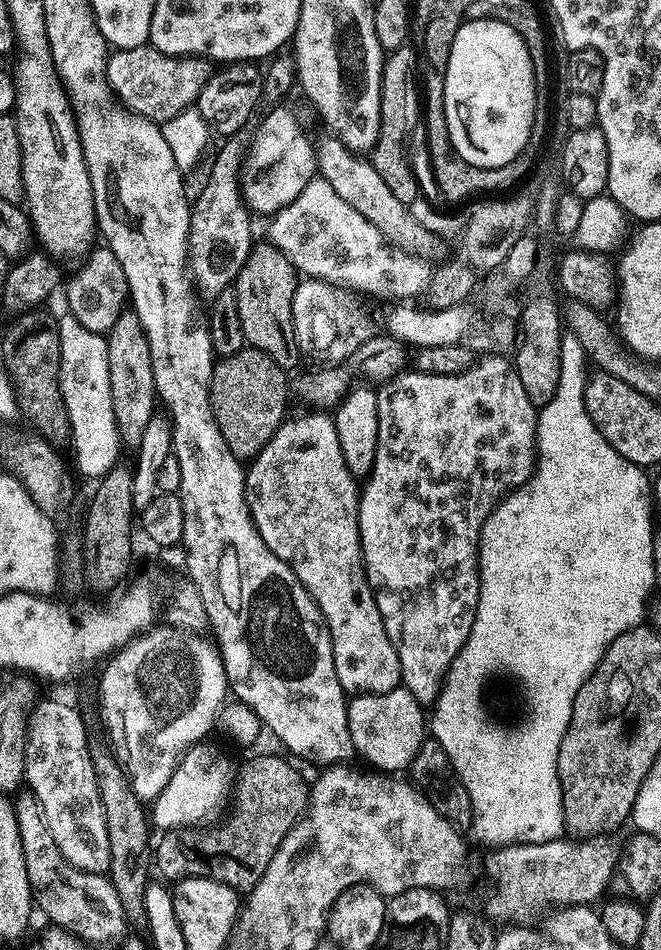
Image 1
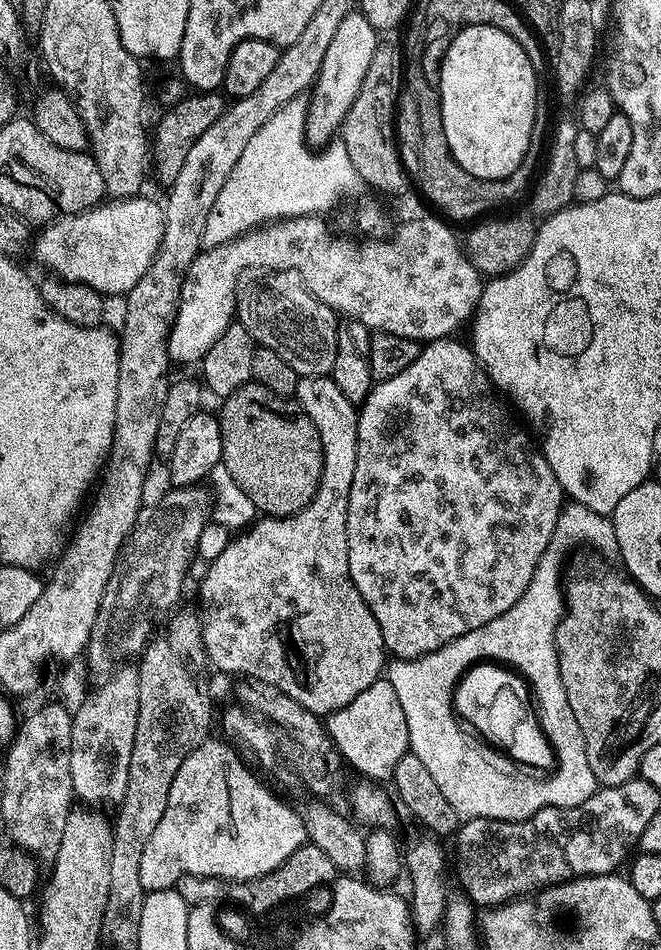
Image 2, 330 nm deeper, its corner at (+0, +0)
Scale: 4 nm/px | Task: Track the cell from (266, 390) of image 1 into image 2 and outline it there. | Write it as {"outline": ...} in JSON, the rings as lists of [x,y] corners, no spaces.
{"outline":[[[255,382],[246,383],[234,394],[223,397],[221,404],[224,405],[218,411],[218,419],[224,442],[222,463],[234,482],[252,500],[254,508],[265,517],[284,519],[308,507],[320,488],[324,469],[324,451],[314,422],[310,422],[310,418],[295,403],[274,395],[266,390],[266,386]]]}

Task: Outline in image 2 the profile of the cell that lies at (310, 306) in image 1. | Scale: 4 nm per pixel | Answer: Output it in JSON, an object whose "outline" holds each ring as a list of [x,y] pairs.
{"outline":[[[268,270],[249,284],[241,283],[236,293],[236,312],[248,308],[243,324],[257,345],[274,350],[295,370],[297,376],[327,376],[334,366],[337,313],[321,302],[297,272]]]}

